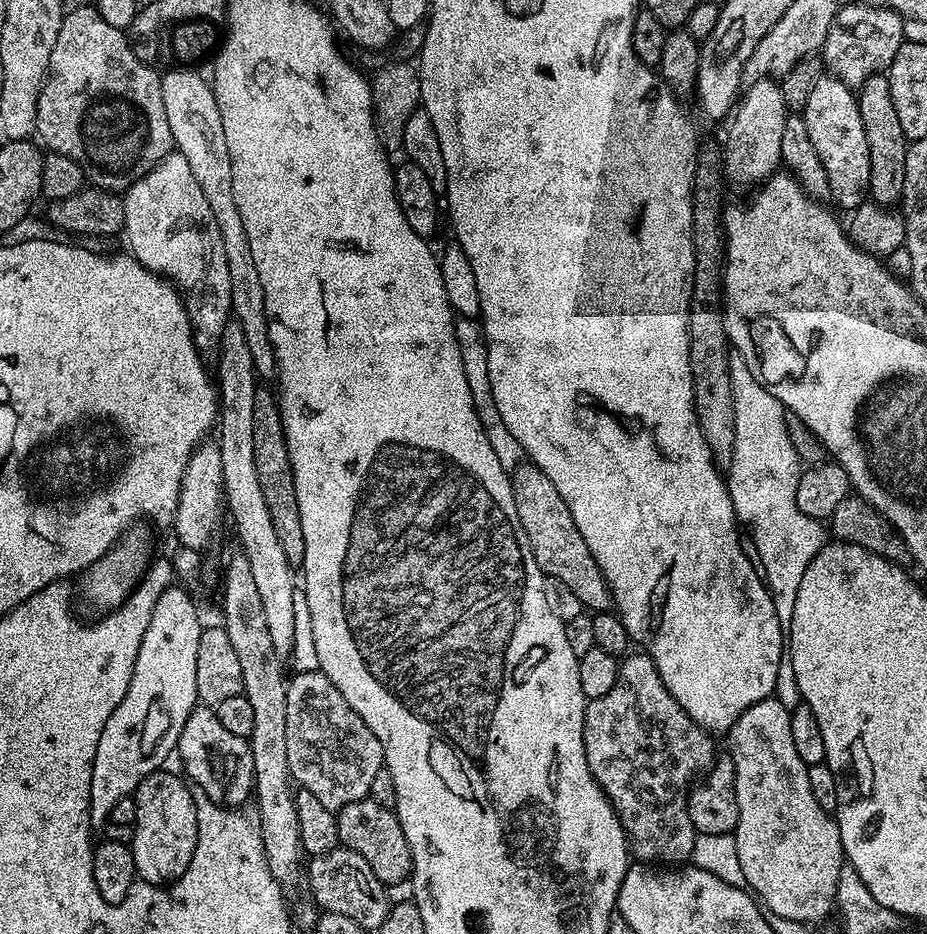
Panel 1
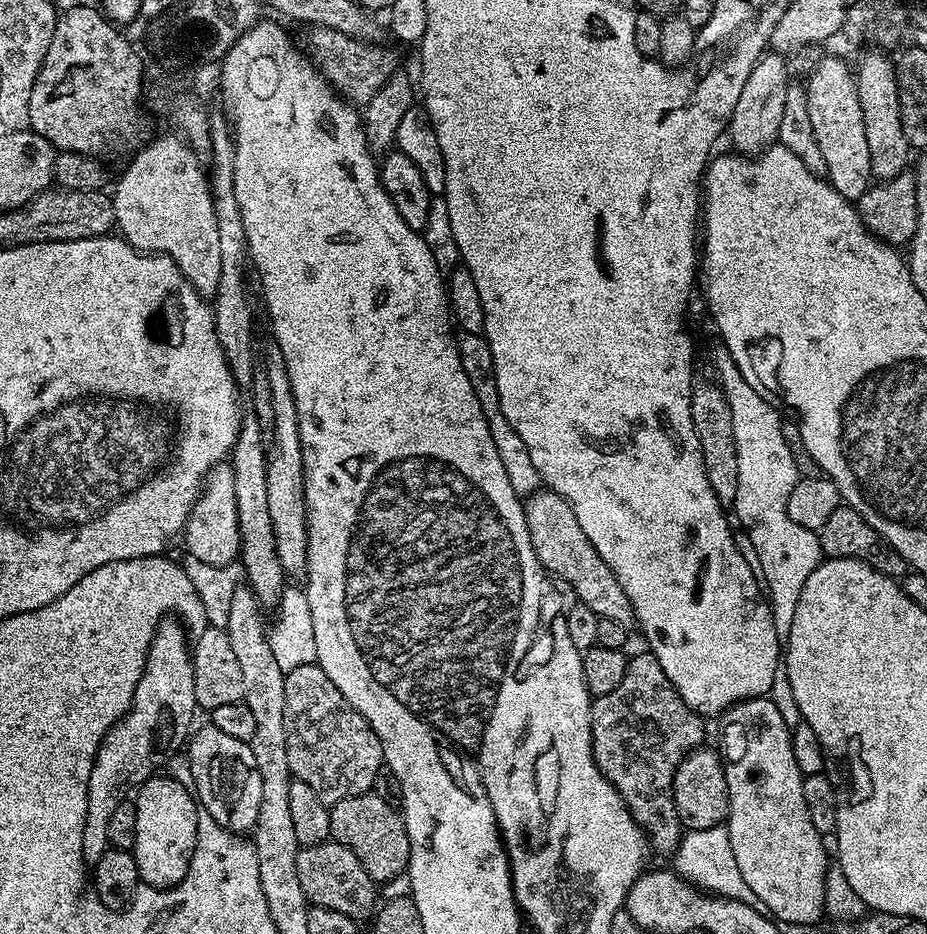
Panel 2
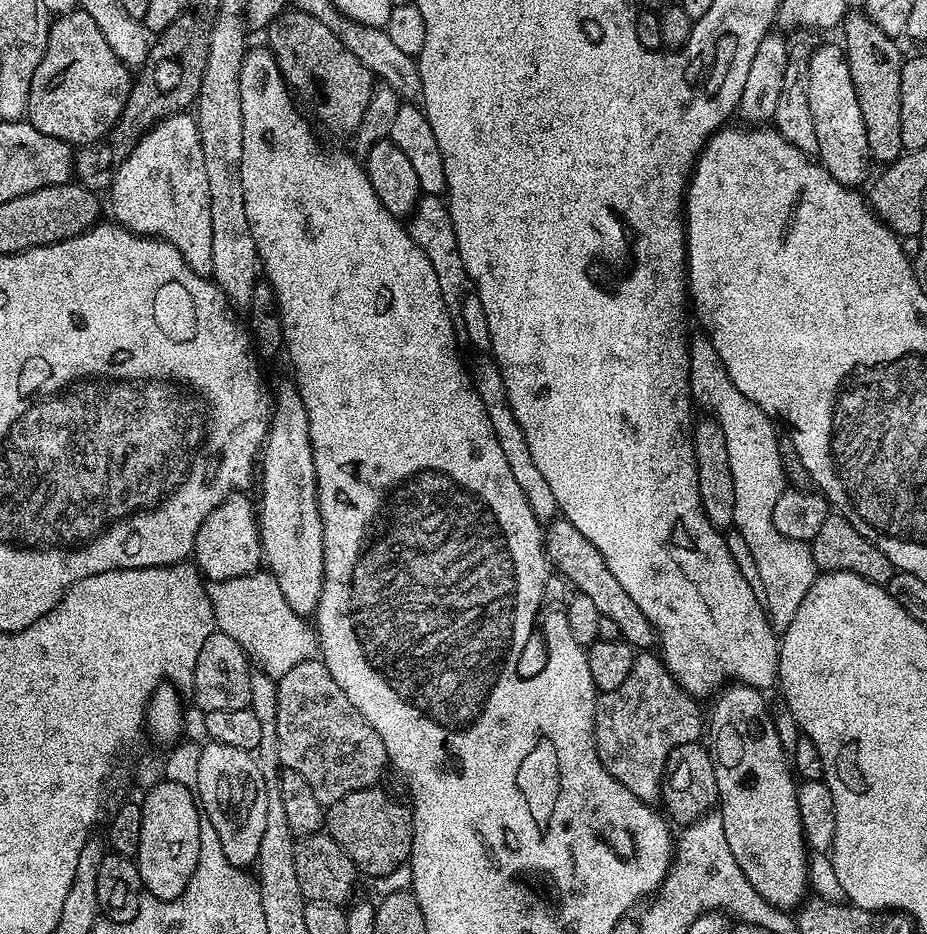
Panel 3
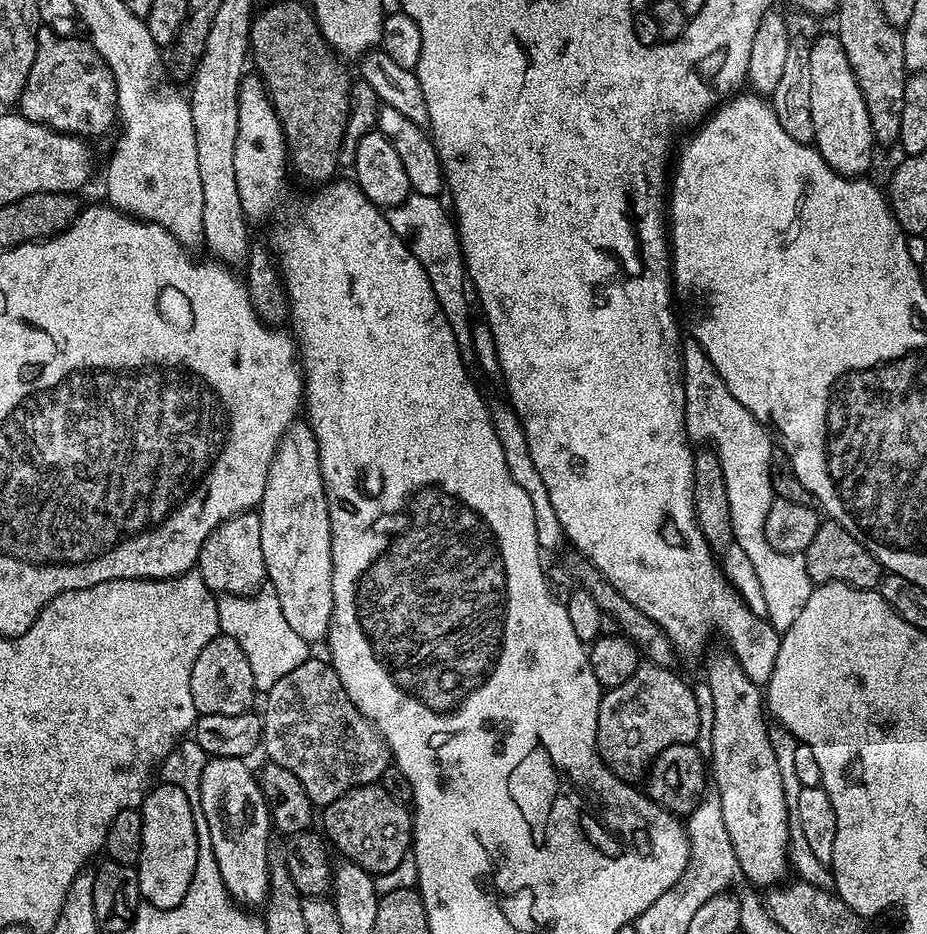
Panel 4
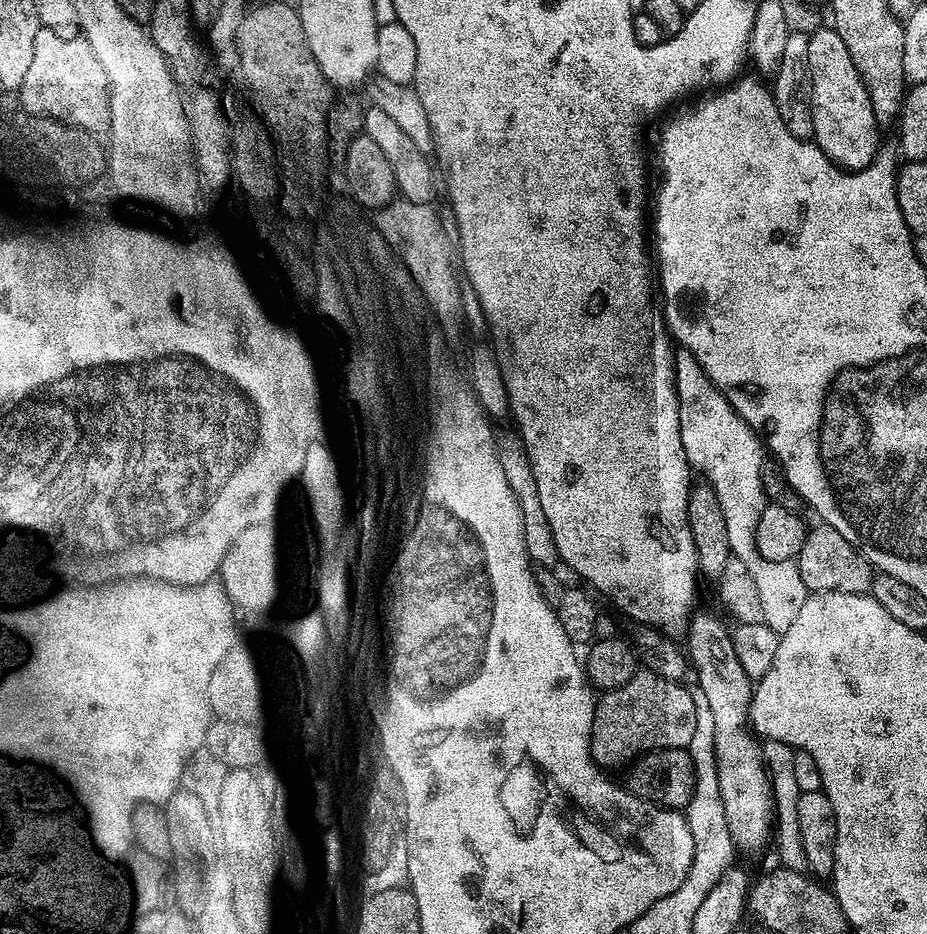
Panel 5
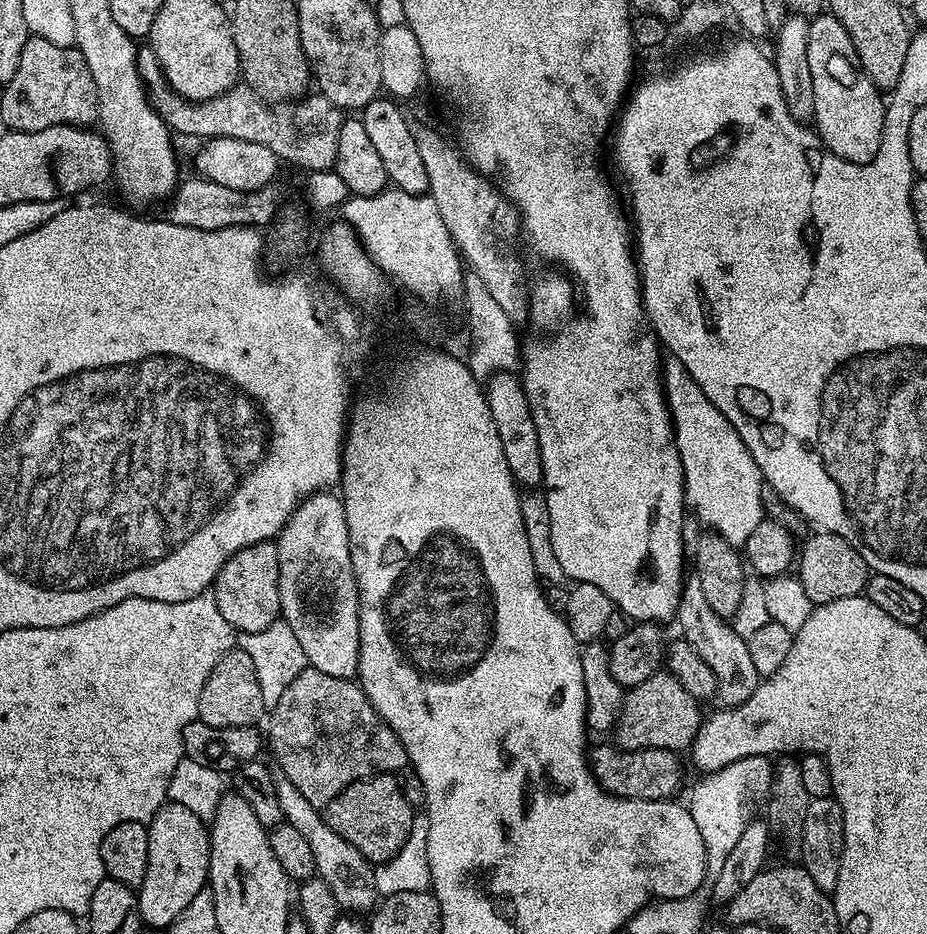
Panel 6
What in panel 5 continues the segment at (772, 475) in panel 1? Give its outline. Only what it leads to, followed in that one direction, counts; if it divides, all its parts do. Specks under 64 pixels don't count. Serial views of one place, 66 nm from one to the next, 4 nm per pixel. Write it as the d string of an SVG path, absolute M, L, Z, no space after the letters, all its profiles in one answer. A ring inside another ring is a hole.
M677 351L674 359L676 397L686 458L699 475L701 472L708 479L707 487L716 496L718 506L722 506L722 514L726 518L726 538L730 542L733 557L743 562L745 570L758 586L763 624L782 634L794 626L810 593L806 582L802 582L799 563L791 560L770 562L762 558L756 545L758 518L762 518L766 503L760 477L766 459L765 445L758 433L732 409L727 398L710 382L700 363L689 352Z

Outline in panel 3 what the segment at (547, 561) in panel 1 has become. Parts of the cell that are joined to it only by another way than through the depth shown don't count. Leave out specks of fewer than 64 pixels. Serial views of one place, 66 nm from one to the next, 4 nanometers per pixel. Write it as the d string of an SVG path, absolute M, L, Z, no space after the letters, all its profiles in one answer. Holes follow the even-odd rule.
M556 518L543 529L544 533L544 554L548 558L549 565L559 575L569 580L571 587L577 593L585 595L595 603L600 616L610 618L618 626L621 637L637 650L648 650L657 643L658 637L656 627L648 621L646 614L638 610L634 598L622 590L622 582L610 574L610 566L606 566L606 558L578 530L578 526L571 524L569 520ZM549 527L549 528L548 528Z

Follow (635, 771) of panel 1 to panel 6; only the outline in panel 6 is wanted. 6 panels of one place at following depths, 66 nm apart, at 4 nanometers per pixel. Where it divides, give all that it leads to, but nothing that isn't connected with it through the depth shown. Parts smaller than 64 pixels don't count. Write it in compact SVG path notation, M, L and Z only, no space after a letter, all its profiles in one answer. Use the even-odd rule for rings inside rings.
M657 670L646 682L636 688L627 689L624 704L620 708L620 719L614 729L615 743L621 748L642 750L643 748L665 748L677 754L691 749L702 723L701 705L686 692L678 678L667 670Z

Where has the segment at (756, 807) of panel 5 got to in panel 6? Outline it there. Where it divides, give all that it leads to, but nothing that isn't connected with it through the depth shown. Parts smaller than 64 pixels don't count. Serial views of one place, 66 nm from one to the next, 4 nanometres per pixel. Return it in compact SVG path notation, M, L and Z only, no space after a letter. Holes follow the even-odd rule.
M695 574L689 575L682 584L680 601L676 607L675 623L680 623L679 635L697 651L699 658L713 671L717 680L716 696L724 706L735 706L746 702L760 685L761 676L754 670L754 658L750 658L748 641L739 637L725 617L714 614L706 594L702 591L702 582Z

